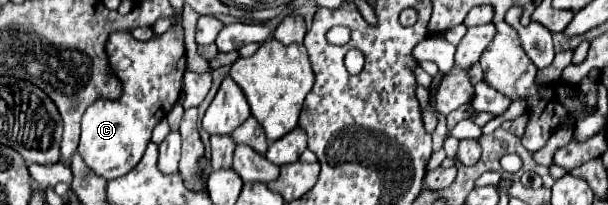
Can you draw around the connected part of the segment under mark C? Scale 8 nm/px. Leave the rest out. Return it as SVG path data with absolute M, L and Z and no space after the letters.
M171 25L163 35L153 35L149 41L137 41L131 33L113 33L107 55L113 73L123 83L123 95L117 101L99 99L93 103L93 113L82 117L77 151L95 175L117 179L141 161L153 127L171 111L181 93L185 73L183 25Z

